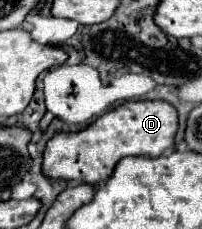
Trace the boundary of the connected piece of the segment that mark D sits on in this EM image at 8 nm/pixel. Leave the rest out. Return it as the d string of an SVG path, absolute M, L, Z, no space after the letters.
M129 100L119 104L117 108L105 112L103 116L99 116L93 124L89 124L87 128L79 130L79 132L57 132L45 146L43 152L43 164L41 170L47 178L53 180L81 180L89 186L95 184L103 184L103 180L107 180L117 164L117 160L125 158L125 156L151 156L157 158L163 154L163 150L171 148L175 142L175 132L177 132L177 112L169 102L161 102L161 100Z

